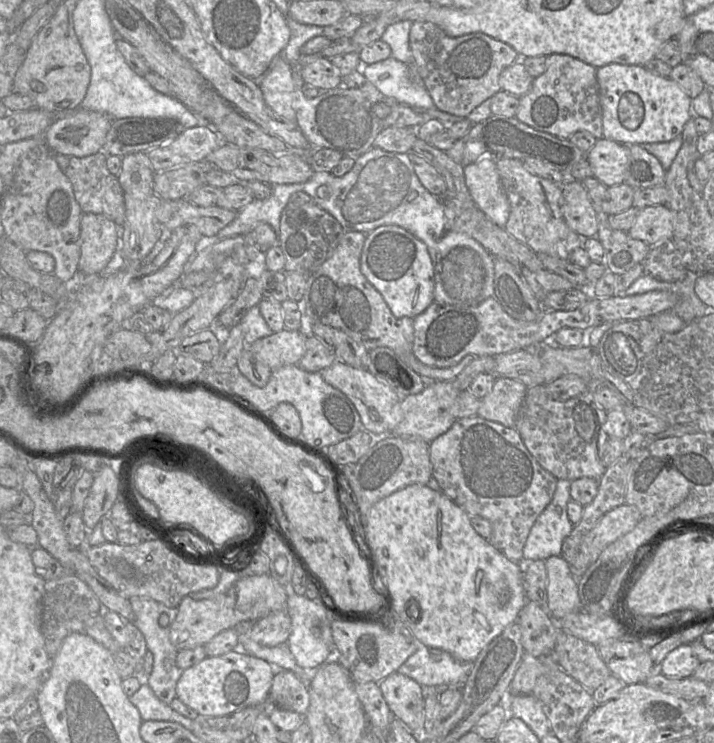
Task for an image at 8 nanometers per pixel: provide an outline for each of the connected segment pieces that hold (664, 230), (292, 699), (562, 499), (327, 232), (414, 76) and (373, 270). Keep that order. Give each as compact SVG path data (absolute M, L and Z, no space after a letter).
M657 205L640 209L627 233L651 246L664 240L672 240L673 232L672 212L666 205Z
M283 669L273 676L268 702L271 706L292 710L304 716L310 704L307 684L292 671Z
M566 479L557 480L551 501L529 531L523 547L524 560L546 560L561 555L563 541L573 529L567 515L570 483Z
M314 202L302 205L288 203L281 214L277 244L284 254L284 272L309 276L331 256L344 233L340 223Z
M392 57L357 68L382 94L415 109L436 108L414 65Z
M379 226L366 235L360 270L381 294L396 318L413 319L434 301L433 265L427 246L399 226Z

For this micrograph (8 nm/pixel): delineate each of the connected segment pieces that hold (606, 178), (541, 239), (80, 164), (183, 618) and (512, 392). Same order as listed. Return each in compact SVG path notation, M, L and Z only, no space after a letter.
M606 138L598 139L586 153L586 160L593 171L593 177L607 187L624 183L629 162L626 145Z
M497 159L496 167L510 204L510 214L504 229L535 253L568 260L576 248L582 247L584 239L564 220L561 211L562 189L549 180L531 174L519 160Z
M103 152L82 158L70 157L69 165L63 173L71 183L75 199L83 213L104 215L115 222L121 230L125 221L124 194L117 176L108 171L106 158Z
M268 573L262 575L245 576L235 582L225 593L212 598L193 600L190 596L185 596L178 605L178 613L170 625L170 642L178 651L193 649L204 646L218 633L234 628L237 625L251 625L258 619L272 613L273 611L284 610L287 600L287 589L273 579Z
M497 377L491 391L481 399L477 416L514 427L527 387L511 378Z

